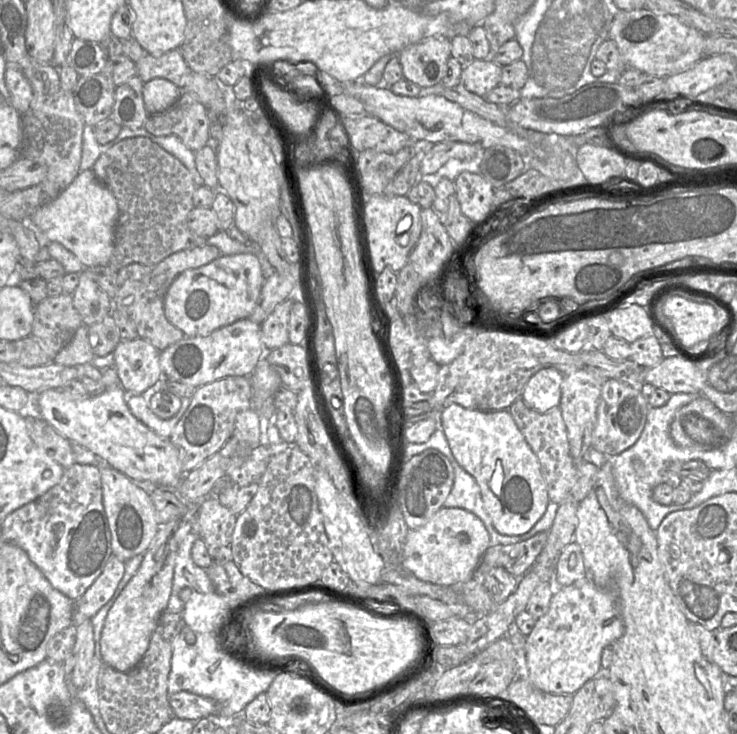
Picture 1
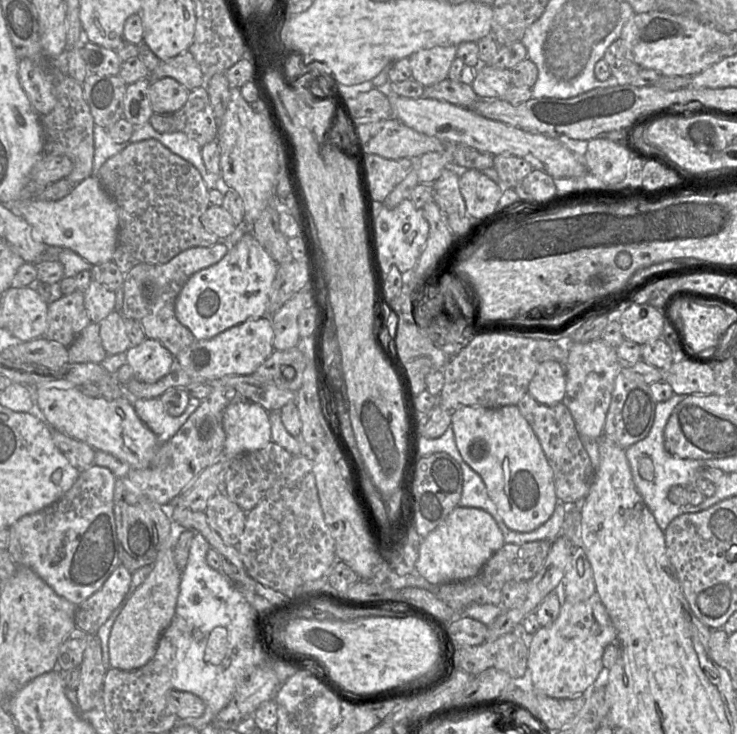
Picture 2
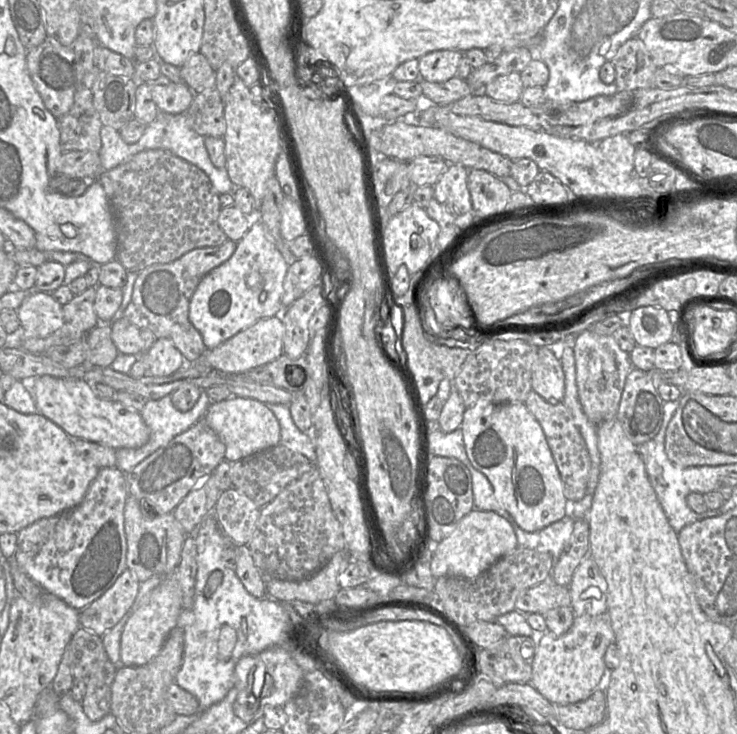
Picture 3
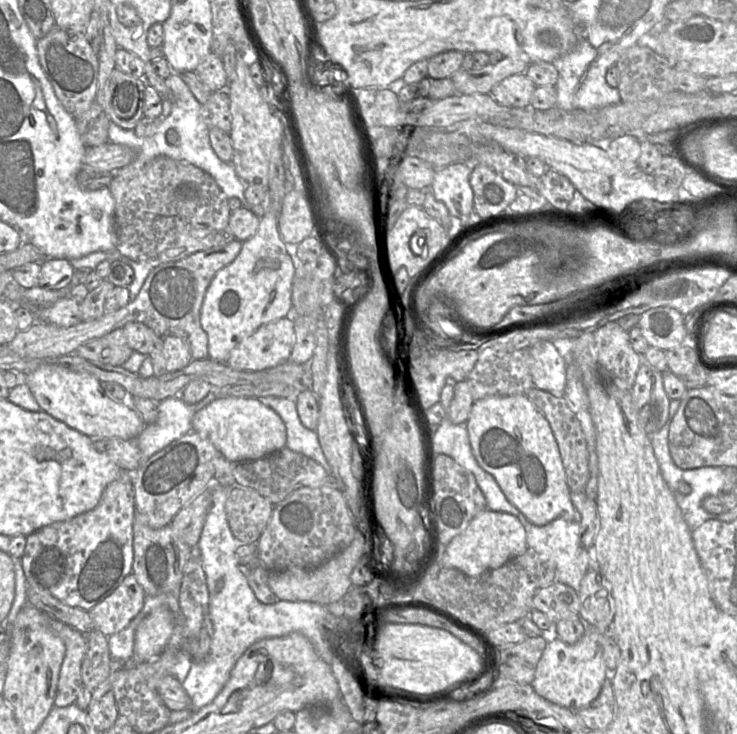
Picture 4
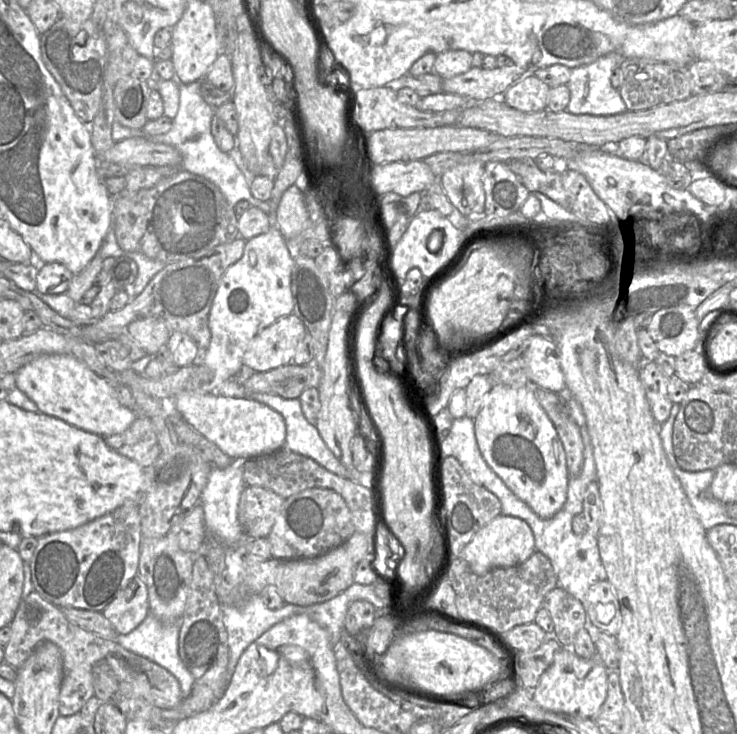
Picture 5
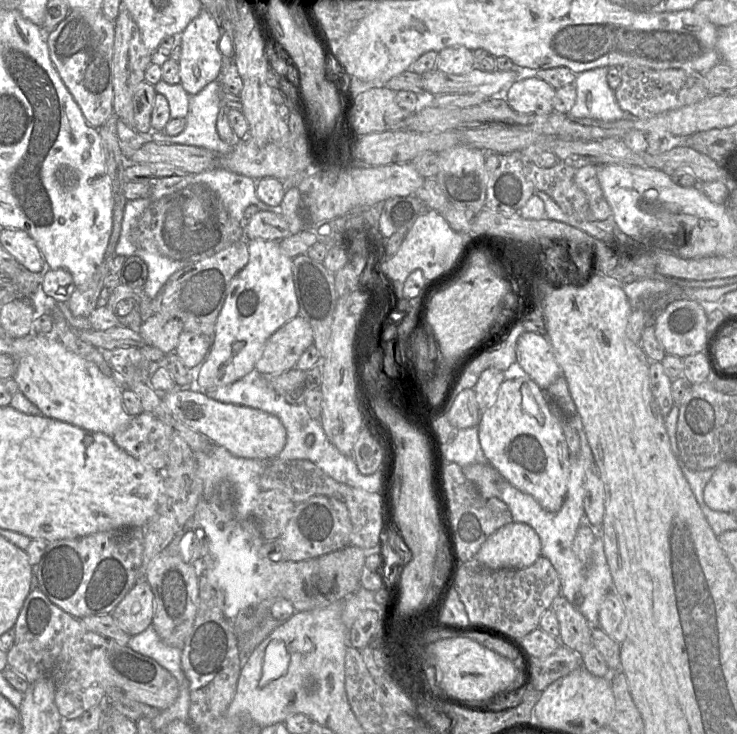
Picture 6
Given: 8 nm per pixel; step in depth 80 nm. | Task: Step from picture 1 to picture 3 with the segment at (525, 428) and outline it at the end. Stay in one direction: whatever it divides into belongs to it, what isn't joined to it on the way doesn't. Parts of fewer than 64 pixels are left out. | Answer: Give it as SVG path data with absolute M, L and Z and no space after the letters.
M533 390L527 395L524 404L543 429L561 476L564 496L573 502L582 499L587 489L591 463L586 444L572 414L563 402L550 403Z

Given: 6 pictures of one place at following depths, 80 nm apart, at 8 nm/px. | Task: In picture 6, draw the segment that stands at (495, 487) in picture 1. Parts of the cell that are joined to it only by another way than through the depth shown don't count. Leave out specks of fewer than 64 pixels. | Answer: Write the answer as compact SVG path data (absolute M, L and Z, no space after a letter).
M518 362L504 372L506 380L499 388L496 400L481 414L478 425L480 445L488 463L505 481L531 495L545 510L557 512L564 502L570 473L569 449L559 419L546 392L524 373Z

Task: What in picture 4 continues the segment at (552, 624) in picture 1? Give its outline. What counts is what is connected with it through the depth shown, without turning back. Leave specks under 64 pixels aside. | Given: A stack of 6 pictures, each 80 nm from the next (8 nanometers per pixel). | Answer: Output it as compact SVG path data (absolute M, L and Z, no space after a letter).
M585 624L585 634L575 644L567 644L558 638L548 642L531 683L536 693L548 701L572 711L578 711L595 700L604 684L607 670L603 659L602 633L610 632L599 632L594 627Z

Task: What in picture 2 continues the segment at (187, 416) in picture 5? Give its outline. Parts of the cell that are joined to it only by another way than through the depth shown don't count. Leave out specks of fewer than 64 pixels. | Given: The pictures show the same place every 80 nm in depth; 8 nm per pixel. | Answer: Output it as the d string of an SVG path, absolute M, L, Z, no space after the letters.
M236 400L223 413L225 444L223 456L235 458L265 447L271 439L269 412L260 405Z

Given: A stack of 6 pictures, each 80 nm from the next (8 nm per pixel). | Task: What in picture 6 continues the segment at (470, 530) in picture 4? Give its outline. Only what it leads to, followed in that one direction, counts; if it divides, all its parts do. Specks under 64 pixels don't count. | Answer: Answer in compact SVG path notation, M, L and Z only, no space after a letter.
M512 522L492 534L475 559L492 570L523 569L541 555L541 542L535 530L525 523Z

